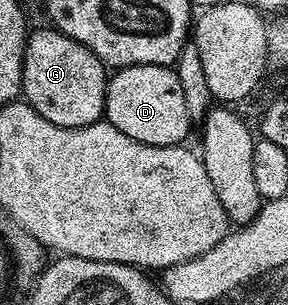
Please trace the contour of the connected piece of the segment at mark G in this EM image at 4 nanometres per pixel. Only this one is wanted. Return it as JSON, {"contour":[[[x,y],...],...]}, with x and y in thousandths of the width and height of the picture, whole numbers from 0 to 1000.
{"contour":[[[184,85],[132,92],[90,121],[76,193],[76,315],[167,400],[212,420],[337,407],[368,364],[375,223],[306,151],[226,118]]]}

